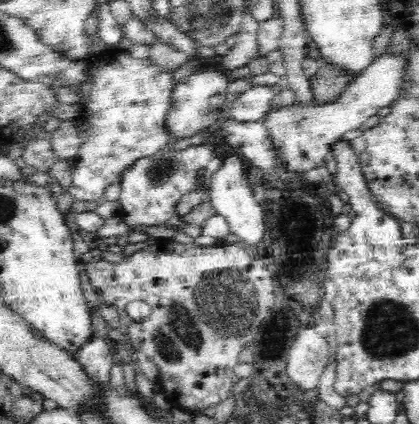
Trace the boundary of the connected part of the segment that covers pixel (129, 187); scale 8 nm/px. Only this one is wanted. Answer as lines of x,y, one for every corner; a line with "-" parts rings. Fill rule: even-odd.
166,145
151,157
136,161
123,172
119,201
122,205
119,216
129,226
130,232
136,226
162,226
173,214
180,198
196,186
200,170
204,170
212,158
214,150
210,145
190,145
185,149
175,149

